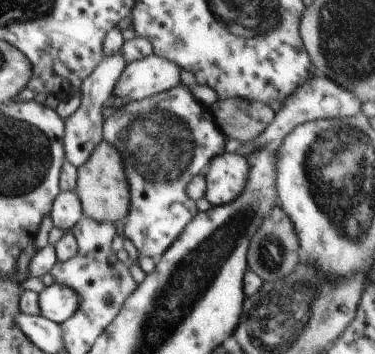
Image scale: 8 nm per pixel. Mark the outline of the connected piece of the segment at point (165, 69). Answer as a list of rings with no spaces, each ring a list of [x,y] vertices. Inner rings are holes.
[[[151,53],[143,60],[126,64],[113,88],[113,96],[126,98],[128,102],[151,98],[177,86],[181,70],[175,62]]]

